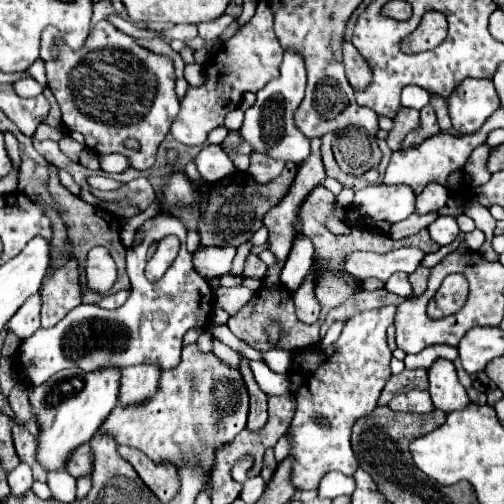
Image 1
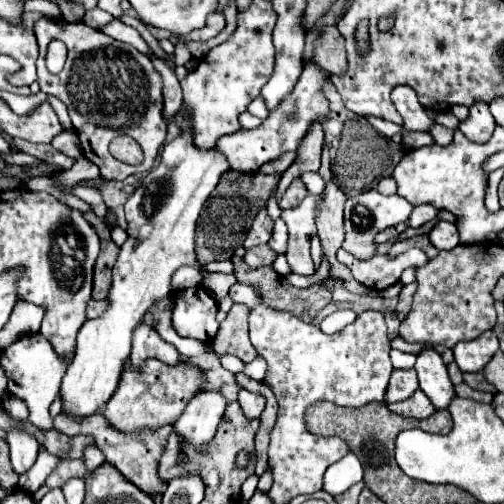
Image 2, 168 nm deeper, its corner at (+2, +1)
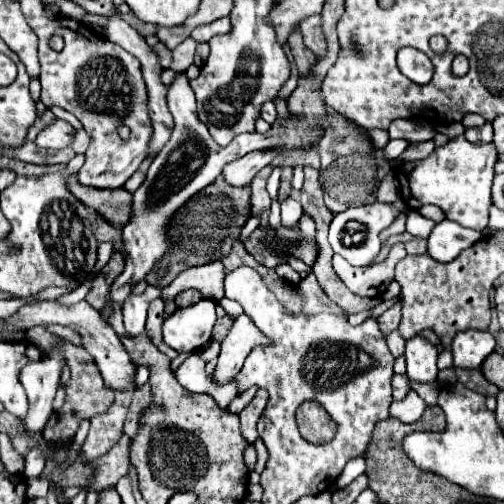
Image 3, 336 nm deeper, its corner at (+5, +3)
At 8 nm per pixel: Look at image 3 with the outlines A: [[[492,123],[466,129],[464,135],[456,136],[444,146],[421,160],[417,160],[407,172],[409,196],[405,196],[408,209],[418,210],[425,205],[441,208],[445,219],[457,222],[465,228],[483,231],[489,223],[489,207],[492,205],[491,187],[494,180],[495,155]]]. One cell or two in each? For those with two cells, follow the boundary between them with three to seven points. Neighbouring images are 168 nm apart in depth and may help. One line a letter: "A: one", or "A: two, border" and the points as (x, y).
A: two, border (464, 135), (470, 143), (491, 143)

